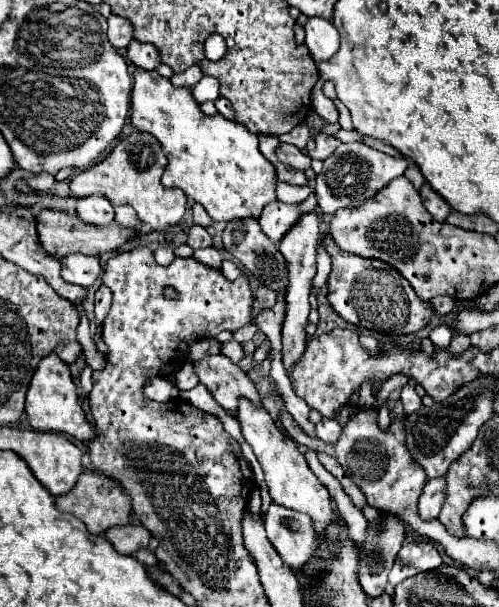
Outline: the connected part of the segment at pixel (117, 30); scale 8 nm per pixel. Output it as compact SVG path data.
M108 20L108 40L114 48L126 48L134 40L134 26L130 20Z

